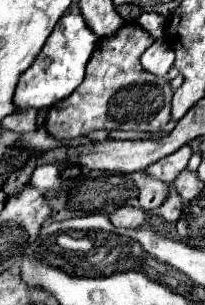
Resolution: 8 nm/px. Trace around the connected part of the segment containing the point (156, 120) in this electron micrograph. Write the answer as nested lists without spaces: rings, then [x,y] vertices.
[[[126,23],[118,33],[98,39],[94,55],[86,65],[86,77],[76,91],[52,105],[46,113],[44,129],[58,141],[80,139],[98,129],[118,131],[158,131],[170,121],[172,89],[166,77],[156,77],[140,65],[140,55],[154,43],[136,23]]]

